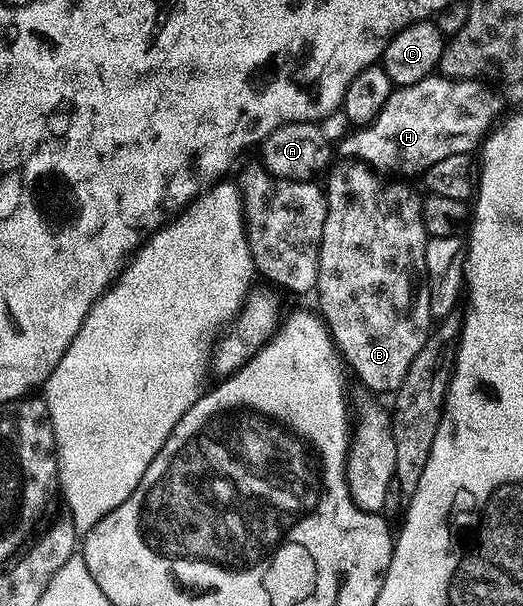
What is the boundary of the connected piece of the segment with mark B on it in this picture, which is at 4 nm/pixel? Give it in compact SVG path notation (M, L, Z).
M354 160L336 161L326 171L326 178L327 215L319 245L319 275L315 285L319 294L317 310L350 373L355 373L369 389L390 395L405 380L421 348L428 345L433 323L425 264L429 235L423 223L421 198L403 183L406 181L380 176L370 166Z

